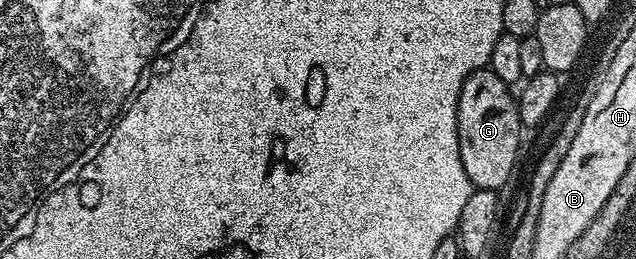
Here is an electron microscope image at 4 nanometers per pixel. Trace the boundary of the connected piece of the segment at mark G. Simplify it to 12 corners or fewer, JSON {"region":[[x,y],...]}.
{"region":[[491,71],[458,97],[462,169],[499,192],[520,155],[520,105]]}

